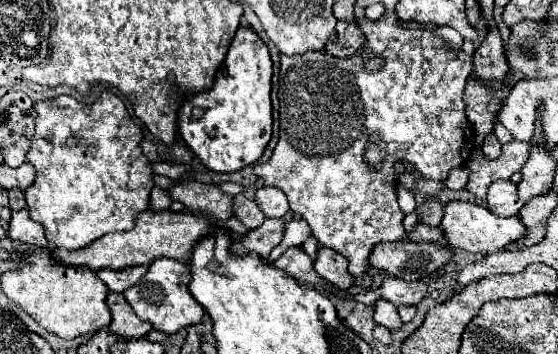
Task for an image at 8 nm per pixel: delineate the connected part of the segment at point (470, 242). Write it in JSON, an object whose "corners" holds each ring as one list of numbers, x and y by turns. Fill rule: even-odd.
{"corners":[[449,202,445,206,445,216,441,220,443,232,449,240,449,244,453,248,465,250,469,254,495,254,499,250,503,250,505,246,509,246,511,242,521,240,525,234,529,234,527,226,521,222,519,216,511,216,511,218,501,218,491,214,487,208,477,206,473,202]]}

